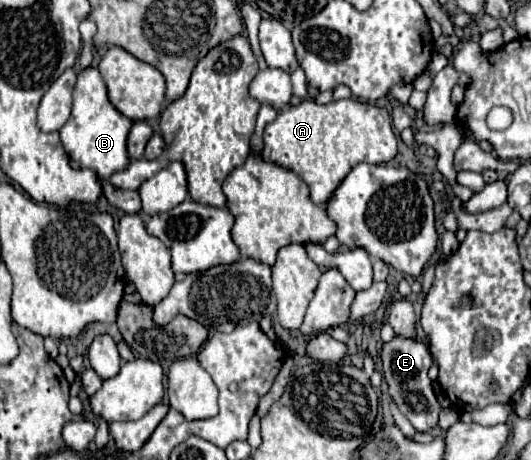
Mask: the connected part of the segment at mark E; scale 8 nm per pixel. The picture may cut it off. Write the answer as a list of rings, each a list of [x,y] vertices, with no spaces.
[[[395,336],[391,342],[383,344],[381,360],[383,360],[383,376],[389,384],[389,394],[393,400],[397,400],[399,410],[409,418],[413,428],[417,432],[429,432],[431,428],[435,428],[441,406],[427,376],[427,370],[431,368],[431,354],[427,346],[419,340],[401,340],[401,336]]]

